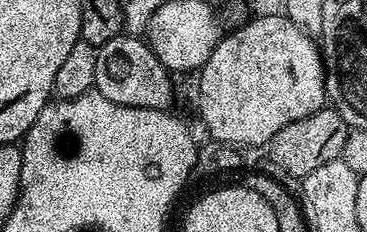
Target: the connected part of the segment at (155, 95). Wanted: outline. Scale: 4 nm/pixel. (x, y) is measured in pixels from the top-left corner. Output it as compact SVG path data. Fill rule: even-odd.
M120 34L105 42L96 51L94 91L100 92L109 102L130 108L170 109L175 100L175 88L171 85L172 73L159 61L146 39L135 34Z

